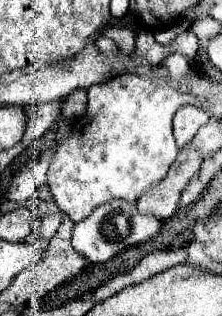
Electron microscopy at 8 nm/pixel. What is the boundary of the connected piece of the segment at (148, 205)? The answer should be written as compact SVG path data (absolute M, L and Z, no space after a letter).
M194 145L180 149L178 161L174 161L168 175L138 199L138 211L154 213L160 219L170 219L176 213L182 189L188 185L190 177L200 169L200 165L202 155Z

